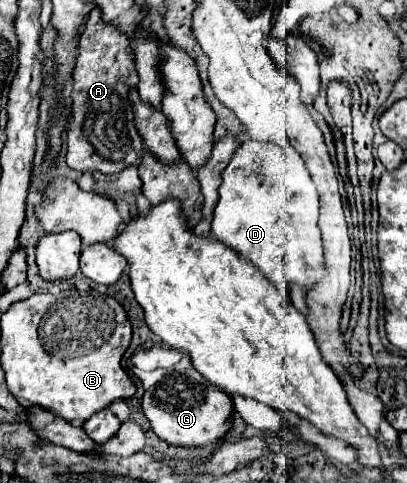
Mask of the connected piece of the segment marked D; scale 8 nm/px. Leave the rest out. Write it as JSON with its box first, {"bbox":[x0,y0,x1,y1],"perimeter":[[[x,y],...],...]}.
{"bbox":[211,142,323,288],"perimeter":[[[243,142],[221,172],[217,194],[211,232],[253,262],[275,288],[279,288],[279,246],[285,250],[287,278],[299,284],[323,278],[323,246],[317,226],[319,198],[301,156],[293,148],[281,150],[271,144]]]}

